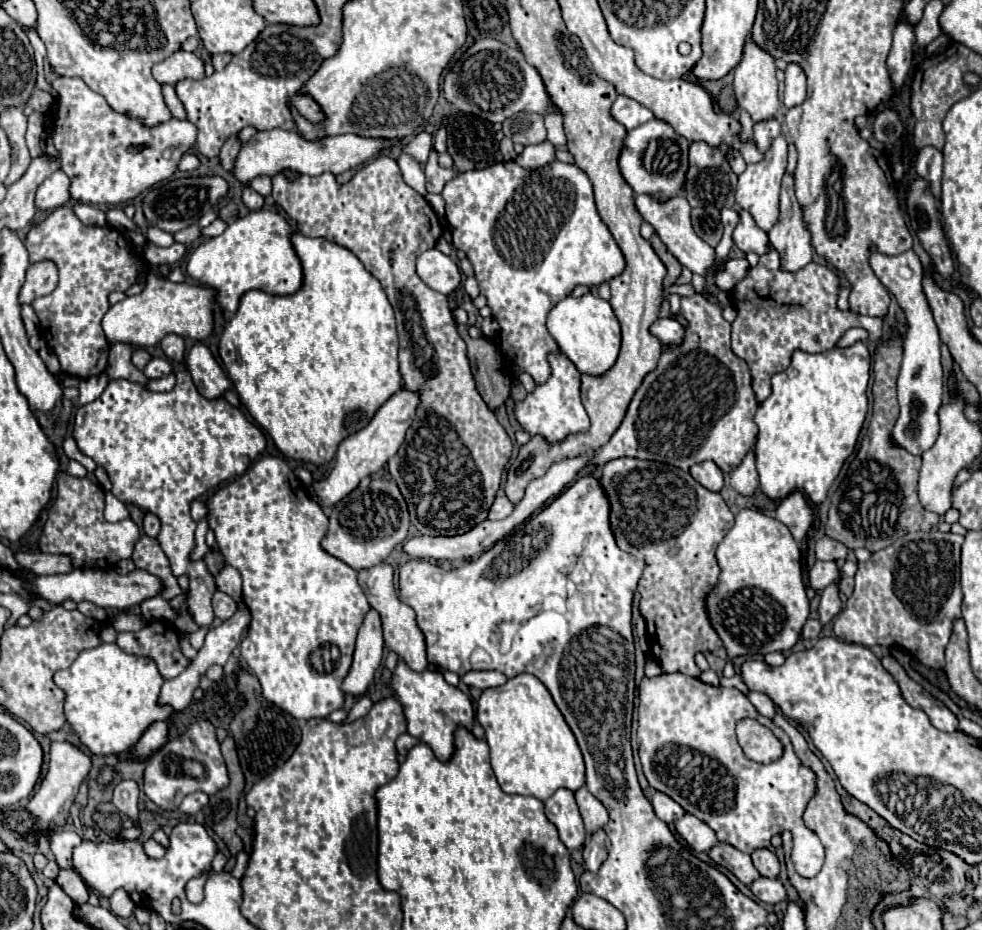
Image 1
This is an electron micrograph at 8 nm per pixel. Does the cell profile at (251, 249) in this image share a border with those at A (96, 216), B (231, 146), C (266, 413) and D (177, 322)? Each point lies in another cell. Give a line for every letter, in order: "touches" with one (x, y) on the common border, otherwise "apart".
A: apart
B: apart
C: touches (277, 294)
D: touches (211, 287)

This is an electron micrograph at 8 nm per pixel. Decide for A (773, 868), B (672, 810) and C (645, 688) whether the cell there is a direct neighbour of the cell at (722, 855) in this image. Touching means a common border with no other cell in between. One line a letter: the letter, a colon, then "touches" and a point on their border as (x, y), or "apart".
A: touches (754, 865)
B: apart
C: touches (735, 847)

